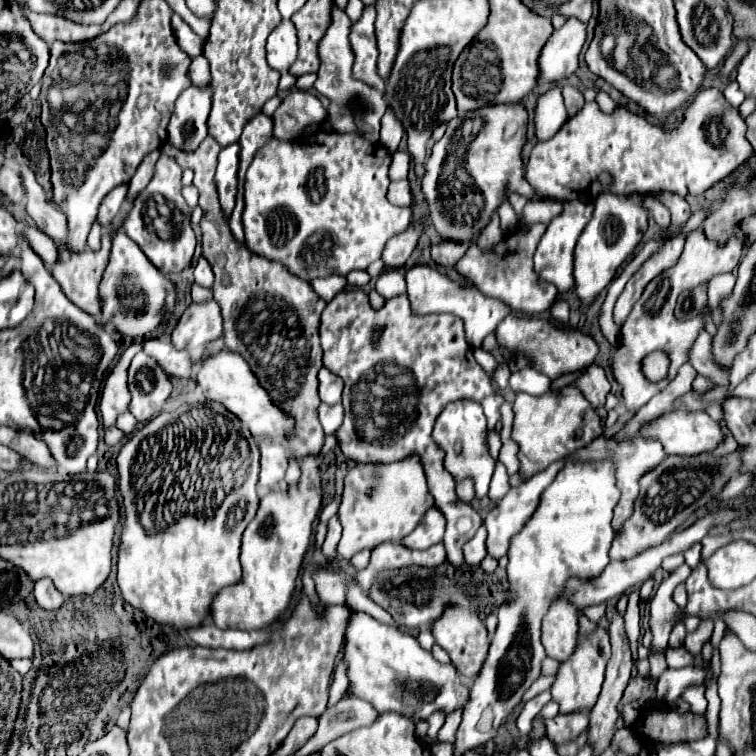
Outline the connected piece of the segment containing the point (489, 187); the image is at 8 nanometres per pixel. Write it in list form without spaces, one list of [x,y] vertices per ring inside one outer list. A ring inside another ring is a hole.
[[[518,101],[512,105],[492,105],[478,109],[476,117],[482,117],[484,127],[468,147],[466,165],[468,175],[472,175],[472,183],[476,183],[476,187],[480,187],[480,195],[484,195],[484,211],[480,211],[480,219],[476,219],[476,227],[480,227],[482,231],[490,223],[498,205],[506,201],[510,193],[518,193],[526,199],[532,197],[532,187],[526,183],[522,159],[522,147],[526,143],[528,131],[528,109]]]

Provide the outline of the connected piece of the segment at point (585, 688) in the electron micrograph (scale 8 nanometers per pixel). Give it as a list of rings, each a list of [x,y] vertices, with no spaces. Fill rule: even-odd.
[[[596,625],[594,631],[590,631],[588,635],[578,633],[576,651],[572,653],[572,657],[568,657],[564,663],[560,663],[560,667],[556,671],[556,679],[550,689],[552,699],[560,705],[560,713],[572,713],[578,709],[584,709],[584,711],[592,709],[592,705],[598,699],[602,681],[604,681],[604,669],[606,669],[610,655],[612,655],[610,635],[604,625]]]

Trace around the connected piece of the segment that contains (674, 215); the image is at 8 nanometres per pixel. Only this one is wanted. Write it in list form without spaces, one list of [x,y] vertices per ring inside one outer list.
[[[660,193],[658,195],[660,201],[670,209],[671,226],[665,234],[664,239],[669,240],[673,237],[673,231],[682,227],[686,223],[686,219],[690,217],[690,205],[686,203],[686,199],[682,199],[680,195],[672,195],[672,193]]]

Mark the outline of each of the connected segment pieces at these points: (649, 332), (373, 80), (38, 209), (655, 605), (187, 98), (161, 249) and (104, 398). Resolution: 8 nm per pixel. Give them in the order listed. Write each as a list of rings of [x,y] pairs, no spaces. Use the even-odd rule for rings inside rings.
[[[698,229],[686,237],[684,251],[682,251],[680,259],[676,261],[676,265],[666,269],[664,273],[660,273],[646,285],[642,297],[636,301],[628,319],[622,325],[622,343],[614,351],[612,365],[610,365],[614,379],[622,385],[622,397],[624,397],[624,405],[628,409],[640,409],[676,377],[678,369],[688,361],[688,355],[690,355],[690,349],[692,349],[696,337],[700,335],[700,331],[704,331],[702,317],[706,317],[706,315],[700,315],[700,321],[684,321],[684,323],[676,321],[674,305],[676,305],[678,295],[682,291],[692,291],[692,287],[708,283],[714,275],[730,273],[738,265],[740,257],[742,257],[742,243],[738,239],[730,239],[724,247],[718,247],[716,243],[712,243],[704,237],[702,229]],[[658,349],[668,355],[670,369],[668,369],[666,379],[652,383],[646,379],[646,375],[642,371],[642,359],[648,353],[658,351]]]
[[[364,5],[364,15],[360,15],[356,23],[352,23],[350,43],[356,57],[352,75],[354,79],[360,79],[370,87],[378,89],[380,93],[384,93],[384,81],[376,75],[378,51],[376,51],[376,37],[374,37],[374,19],[376,19],[374,5]]]
[[[22,165],[20,177],[22,177],[22,183],[24,183],[24,191],[26,191],[26,199],[24,199],[26,213],[36,221],[36,227],[40,231],[44,231],[48,237],[52,237],[54,241],[64,239],[66,231],[68,231],[64,213],[52,201],[46,199],[46,193],[38,185],[30,167]]]
[[[688,565],[678,567],[666,581],[662,581],[662,585],[658,587],[658,591],[650,603],[650,629],[652,629],[652,651],[654,652],[660,652],[668,647],[668,637],[670,637],[672,629],[678,623],[684,623],[684,619],[686,619],[684,609],[674,603],[672,591],[678,583],[686,581],[690,571],[692,569]]]
[[[190,85],[176,99],[176,109],[168,123],[168,143],[180,151],[196,151],[206,137],[206,119],[210,113],[212,91]]]
[[[164,153],[160,155],[154,179],[138,195],[122,227],[128,237],[138,243],[138,247],[160,273],[180,273],[184,267],[190,265],[196,247],[196,237],[190,227],[190,207],[184,203],[182,197],[182,167],[176,163],[176,159]]]
[[[132,343],[128,349],[124,349],[114,367],[110,369],[102,395],[100,395],[100,413],[102,413],[102,421],[104,425],[114,425],[116,417],[124,411],[128,411],[128,403],[130,403],[130,393],[128,393],[128,367],[132,357],[140,351],[140,343]]]

